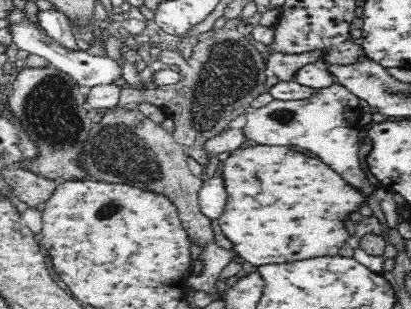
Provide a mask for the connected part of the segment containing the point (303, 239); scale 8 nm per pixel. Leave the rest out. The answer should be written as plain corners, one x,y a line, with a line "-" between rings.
256,145
231,151
224,160
221,175
227,200
218,218
219,228
233,243
234,254
257,267
338,254
339,248
350,238
343,220
367,203
367,196
321,159
287,146

